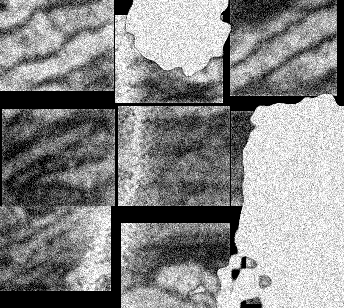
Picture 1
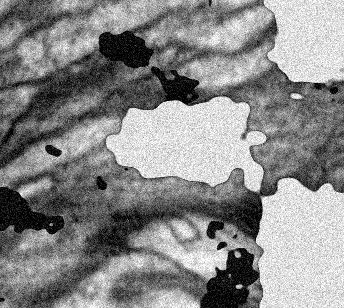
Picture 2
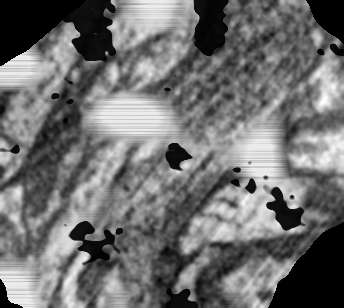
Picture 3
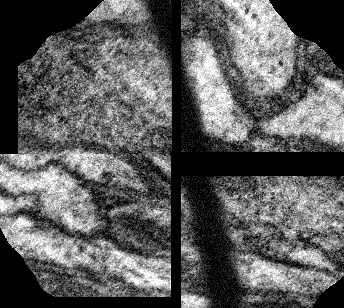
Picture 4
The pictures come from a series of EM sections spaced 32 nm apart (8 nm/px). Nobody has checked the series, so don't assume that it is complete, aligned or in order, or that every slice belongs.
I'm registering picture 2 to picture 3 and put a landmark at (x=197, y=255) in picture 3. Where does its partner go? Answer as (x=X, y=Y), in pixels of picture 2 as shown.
(x=135, y=252)

